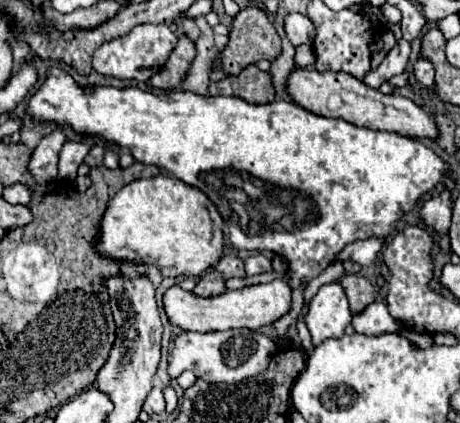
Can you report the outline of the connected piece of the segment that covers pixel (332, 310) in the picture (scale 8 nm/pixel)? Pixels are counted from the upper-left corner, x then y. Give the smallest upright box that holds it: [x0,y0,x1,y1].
[305,283,351,345]

